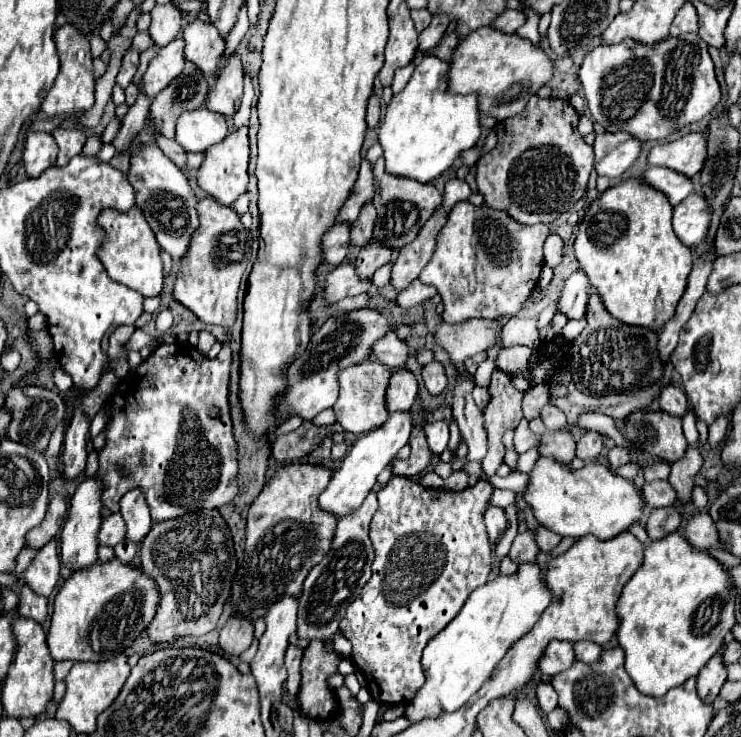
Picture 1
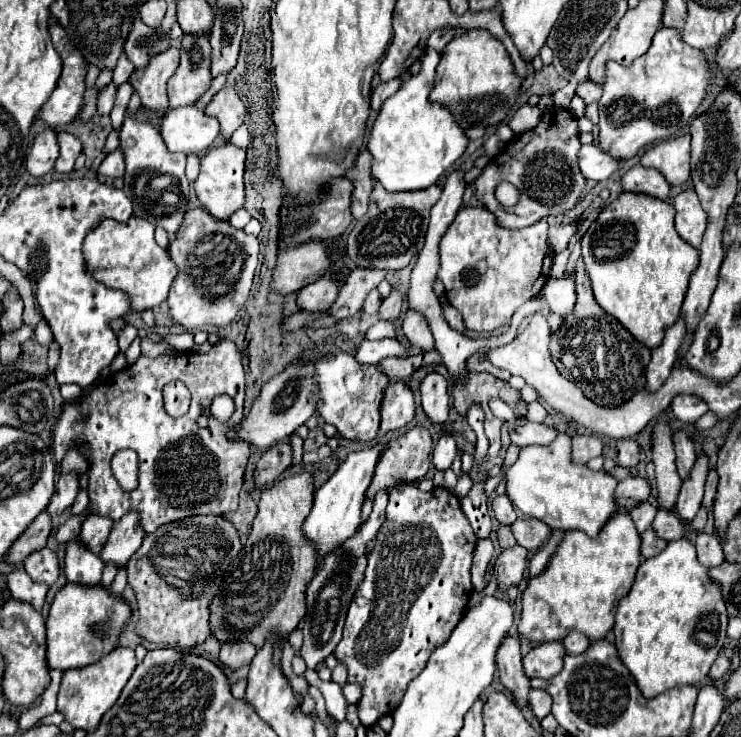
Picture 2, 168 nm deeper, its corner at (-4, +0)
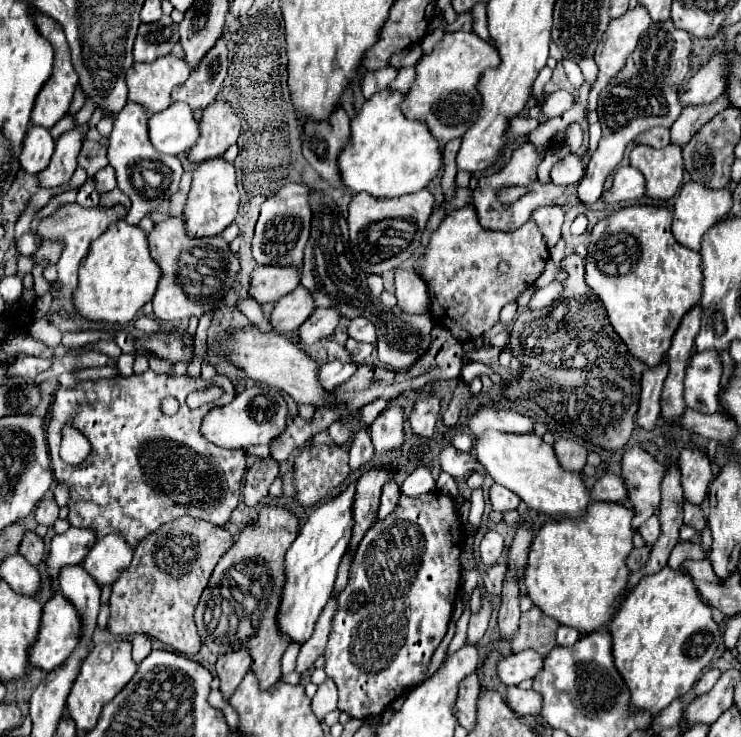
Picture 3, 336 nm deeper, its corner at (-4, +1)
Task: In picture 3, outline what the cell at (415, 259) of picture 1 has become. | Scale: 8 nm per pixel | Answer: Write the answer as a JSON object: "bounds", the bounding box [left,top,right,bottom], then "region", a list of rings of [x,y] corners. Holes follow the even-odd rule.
{"bounds":[349,317,377,343],"region":[[[357,317],[357,319],[351,319],[349,323],[349,337],[361,343],[375,343],[377,329],[365,317]]]}

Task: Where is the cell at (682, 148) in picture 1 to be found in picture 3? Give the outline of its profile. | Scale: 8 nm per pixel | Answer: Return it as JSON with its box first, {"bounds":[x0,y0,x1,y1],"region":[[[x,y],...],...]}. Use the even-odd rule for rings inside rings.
{"bounds":[629,143,683,199],"region":[[[669,143],[663,149],[637,145],[629,155],[629,165],[645,177],[645,195],[651,199],[671,199],[683,181],[681,147]]]}

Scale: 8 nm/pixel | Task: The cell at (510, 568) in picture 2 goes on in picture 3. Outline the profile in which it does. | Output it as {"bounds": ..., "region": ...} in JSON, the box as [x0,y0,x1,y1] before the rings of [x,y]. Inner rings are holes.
{"bounds":[481,563,505,595],"region":[[[495,563],[493,567],[489,567],[483,573],[481,585],[483,585],[487,595],[499,595],[501,587],[503,587],[503,579],[505,579],[505,565],[503,563]]]}

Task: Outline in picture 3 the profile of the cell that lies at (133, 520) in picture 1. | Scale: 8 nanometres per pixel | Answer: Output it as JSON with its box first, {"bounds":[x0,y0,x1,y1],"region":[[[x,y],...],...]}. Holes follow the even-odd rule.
{"bounds":[81,535,133,587],"region":[[[109,535],[93,545],[81,565],[99,587],[105,587],[113,585],[113,581],[117,581],[119,575],[129,567],[131,553],[133,551],[129,545],[125,545],[125,541],[121,541],[121,537]]]}

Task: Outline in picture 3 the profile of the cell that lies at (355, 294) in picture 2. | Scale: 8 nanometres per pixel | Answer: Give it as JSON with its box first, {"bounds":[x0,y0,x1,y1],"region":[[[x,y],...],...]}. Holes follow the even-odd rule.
{"bounds":[299,309,341,347],"region":[[[315,309],[311,317],[299,327],[299,343],[303,347],[309,347],[325,337],[329,337],[339,323],[341,315],[335,309]]]}

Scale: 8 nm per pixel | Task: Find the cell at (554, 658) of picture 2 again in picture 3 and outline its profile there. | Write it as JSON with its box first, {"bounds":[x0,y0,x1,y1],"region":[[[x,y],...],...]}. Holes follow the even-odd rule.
{"bounds":[497,649,543,685],"region":[[[533,649],[511,653],[499,659],[497,675],[505,685],[519,685],[523,679],[533,679],[541,671],[541,661],[543,657]]]}

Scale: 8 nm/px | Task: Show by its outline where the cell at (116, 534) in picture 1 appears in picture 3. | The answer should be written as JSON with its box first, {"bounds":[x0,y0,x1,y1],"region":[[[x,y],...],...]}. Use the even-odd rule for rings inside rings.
{"bounds":[45,527,97,593],"region":[[[69,527],[65,533],[55,535],[51,539],[49,557],[45,559],[45,565],[53,581],[55,593],[59,591],[61,569],[69,565],[79,565],[85,559],[85,553],[89,553],[89,549],[93,547],[95,539],[97,537],[93,535],[93,529],[77,529],[77,527]]]}

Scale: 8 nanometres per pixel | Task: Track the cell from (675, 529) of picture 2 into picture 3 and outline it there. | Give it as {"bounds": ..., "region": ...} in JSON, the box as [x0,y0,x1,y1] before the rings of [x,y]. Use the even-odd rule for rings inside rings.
{"bounds":[637,515,659,545],"region":[[[653,515],[653,517],[649,517],[649,521],[645,521],[639,529],[637,529],[639,533],[641,533],[641,537],[643,537],[643,541],[647,543],[647,545],[653,545],[653,541],[657,541],[657,537],[659,537],[659,519]]]}

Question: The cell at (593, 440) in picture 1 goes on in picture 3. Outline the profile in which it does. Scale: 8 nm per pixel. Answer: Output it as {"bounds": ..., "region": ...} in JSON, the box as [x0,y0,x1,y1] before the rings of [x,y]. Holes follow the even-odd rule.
{"bounds":[553,439,587,473],"region":[[[559,439],[553,445],[555,455],[559,459],[559,465],[567,471],[573,473],[581,473],[585,467],[585,459],[587,459],[587,449],[581,447],[579,443],[571,441],[571,439]]]}

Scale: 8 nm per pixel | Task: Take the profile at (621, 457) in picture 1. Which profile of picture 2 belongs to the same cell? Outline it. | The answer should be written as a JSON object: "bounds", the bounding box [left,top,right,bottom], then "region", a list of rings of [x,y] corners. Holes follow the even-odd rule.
{"bounds":[617,440,639,468],"region":[[[635,440],[617,442],[617,464],[625,468],[635,468],[639,464],[639,446]]]}

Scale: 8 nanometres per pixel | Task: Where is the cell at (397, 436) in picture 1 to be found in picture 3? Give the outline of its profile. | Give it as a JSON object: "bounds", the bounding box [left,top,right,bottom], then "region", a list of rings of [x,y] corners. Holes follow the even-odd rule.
{"bounds":[277,483,355,645],"region":[[[355,483],[347,487],[339,497],[323,503],[309,521],[299,531],[297,539],[291,543],[285,555],[285,583],[281,593],[281,605],[277,611],[277,627],[293,643],[303,645],[311,635],[313,627],[333,593],[333,583],[337,577],[337,567],[347,551],[351,529],[353,529],[353,493]]]}

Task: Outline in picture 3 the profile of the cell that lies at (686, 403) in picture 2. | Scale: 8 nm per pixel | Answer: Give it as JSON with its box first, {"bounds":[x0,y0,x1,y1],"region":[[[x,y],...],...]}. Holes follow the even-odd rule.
{"bounds":[685,349,721,413],"region":[[[715,349],[695,353],[685,371],[685,403],[699,413],[719,409],[717,393],[721,391],[721,359]]]}

